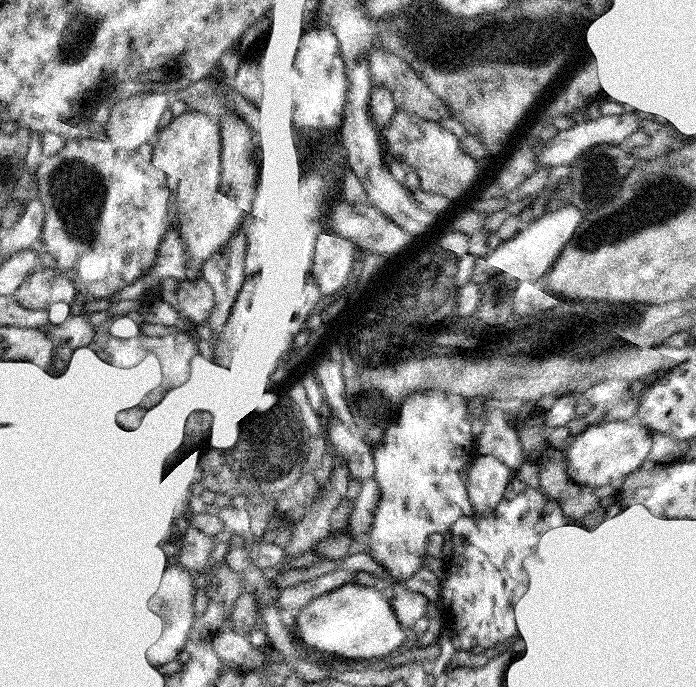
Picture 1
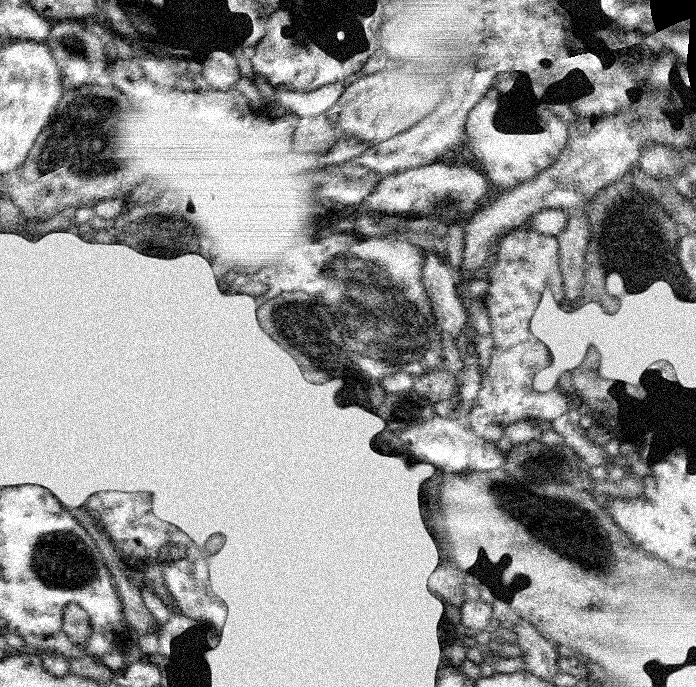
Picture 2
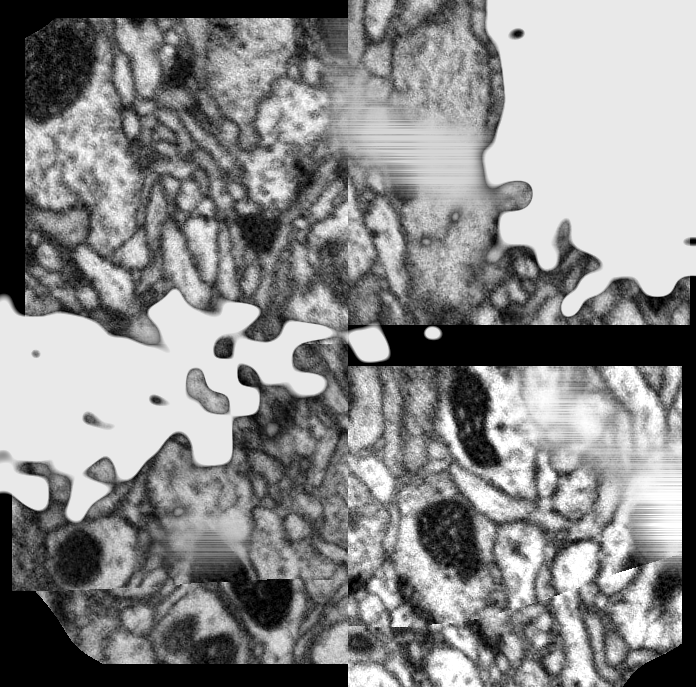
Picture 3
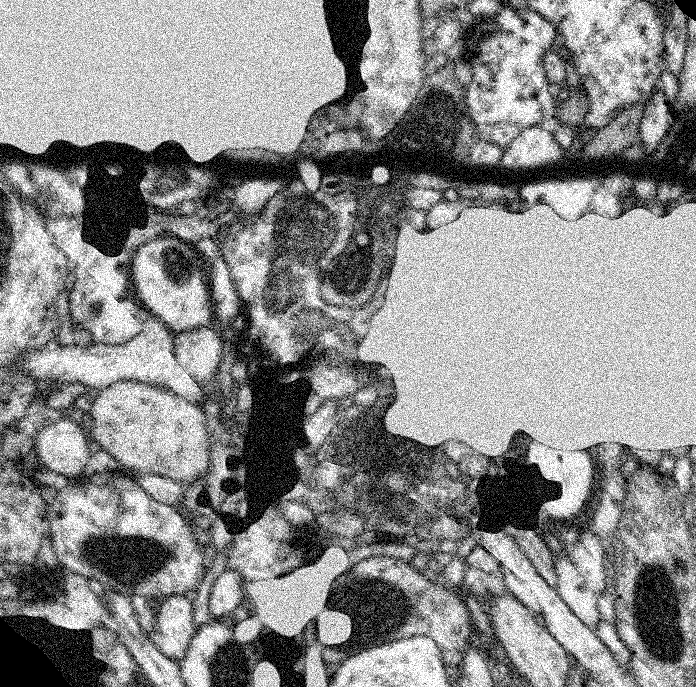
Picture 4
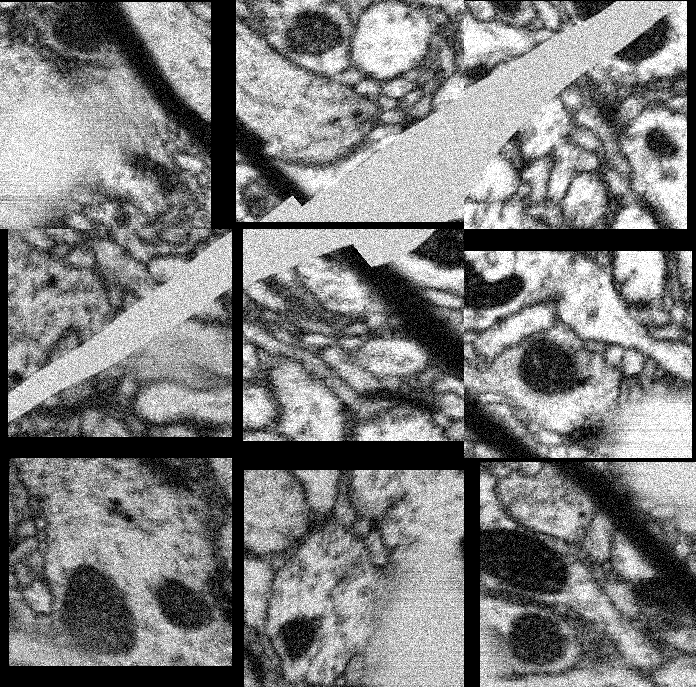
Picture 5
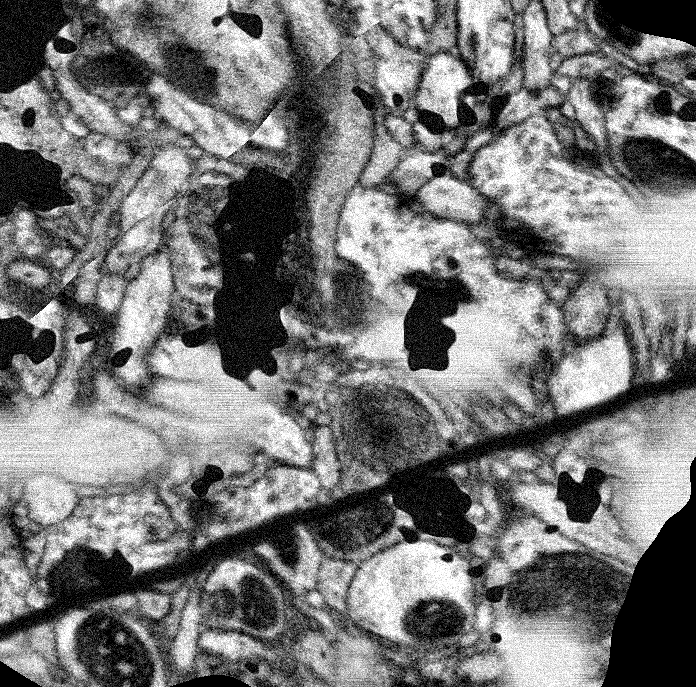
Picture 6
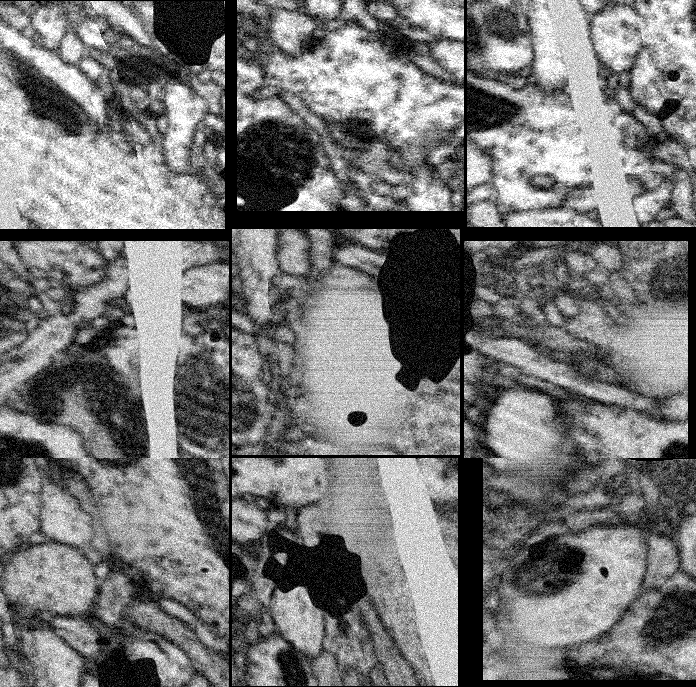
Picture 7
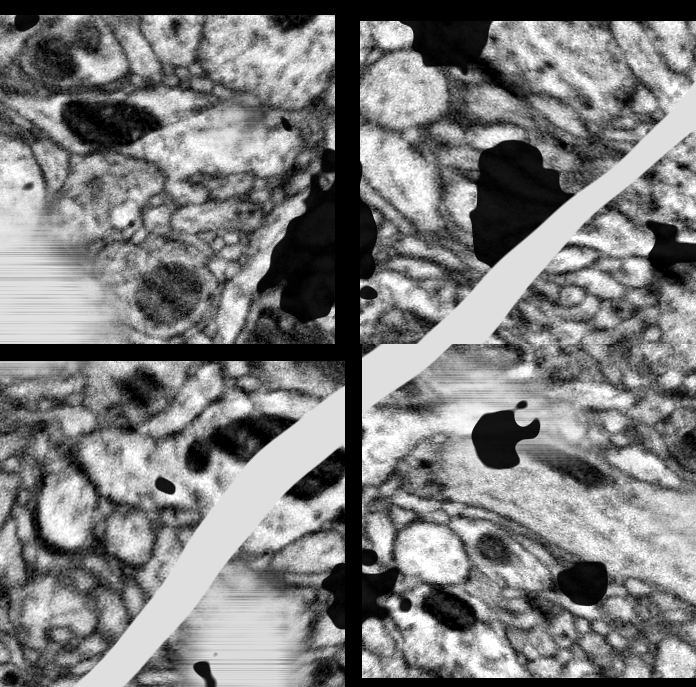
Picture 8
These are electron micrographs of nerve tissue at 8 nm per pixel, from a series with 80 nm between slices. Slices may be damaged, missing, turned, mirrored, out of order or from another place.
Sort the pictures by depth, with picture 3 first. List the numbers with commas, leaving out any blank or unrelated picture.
3, 5, 8, 7, 6, 1, 2, 4

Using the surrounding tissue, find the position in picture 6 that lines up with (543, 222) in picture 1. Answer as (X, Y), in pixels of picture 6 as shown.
(170, 116)

